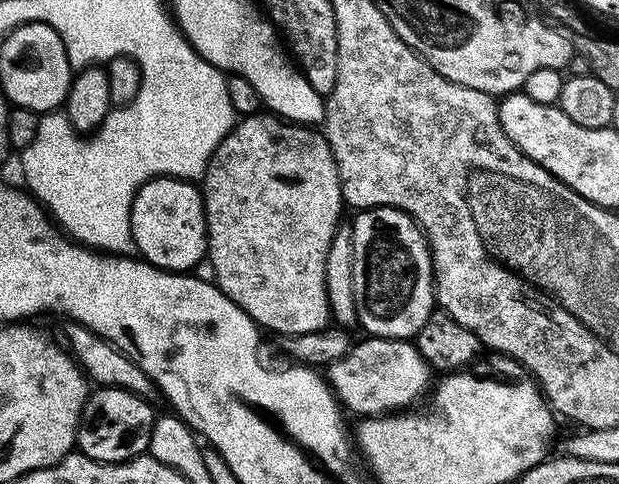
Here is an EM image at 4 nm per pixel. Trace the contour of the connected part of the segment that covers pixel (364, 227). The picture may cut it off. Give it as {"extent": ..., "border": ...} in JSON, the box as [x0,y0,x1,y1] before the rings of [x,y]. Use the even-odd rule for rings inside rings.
{"extent":[352,206,431,320],"border":[[[379,206],[359,211],[355,216],[358,216],[352,223],[355,252],[374,252],[374,264],[354,270],[353,278],[360,278],[360,282],[388,282],[390,300],[370,308],[368,314],[380,320],[396,320],[408,308],[420,280],[414,252],[431,252],[426,234],[414,217],[400,208]]]}

